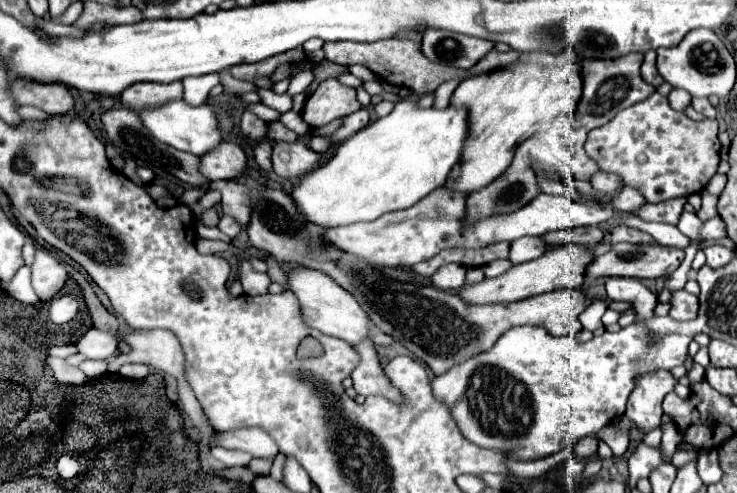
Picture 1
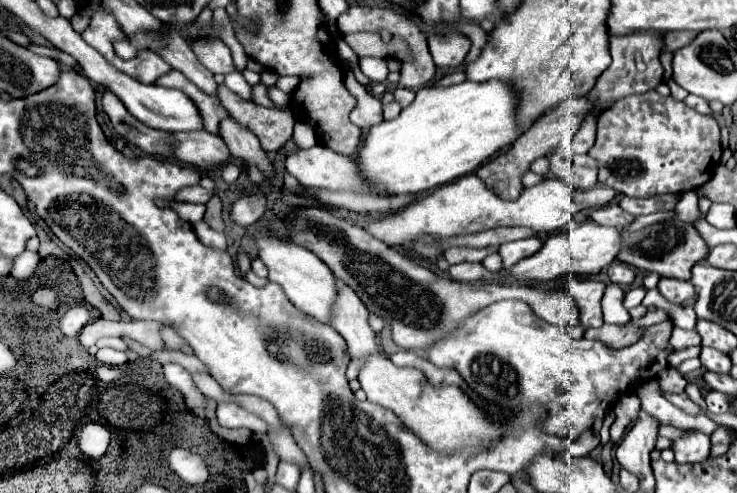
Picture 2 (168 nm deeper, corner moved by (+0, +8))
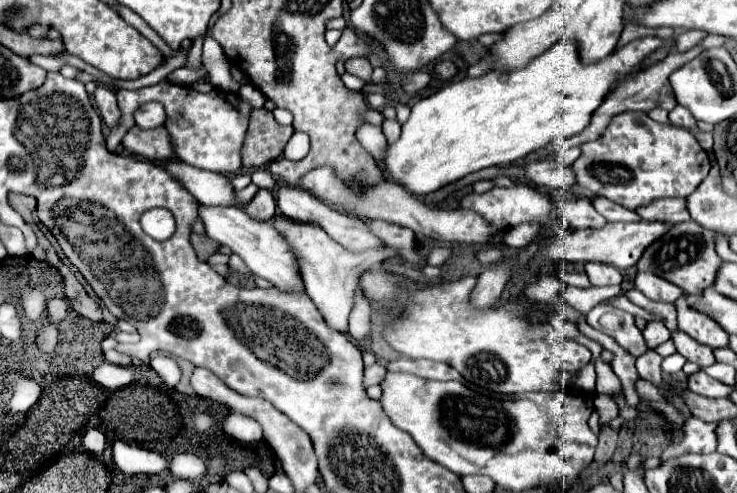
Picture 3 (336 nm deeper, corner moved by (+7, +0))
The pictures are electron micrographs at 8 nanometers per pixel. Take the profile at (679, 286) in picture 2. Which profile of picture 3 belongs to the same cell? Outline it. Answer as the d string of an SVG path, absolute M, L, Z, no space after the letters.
M639 272L635 278L635 288L641 290L647 298L655 302L675 302L683 296L683 290L673 286L671 282L651 274L651 272Z

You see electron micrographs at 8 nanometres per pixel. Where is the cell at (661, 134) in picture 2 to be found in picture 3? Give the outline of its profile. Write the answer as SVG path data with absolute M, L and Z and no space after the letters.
M623 112L619 116L613 116L607 130L601 134L601 138L583 144L581 156L575 160L573 170L577 172L577 184L585 190L589 190L595 196L609 198L613 202L623 204L625 208L637 210L641 206L651 204L657 198L687 198L695 192L695 188L705 180L705 176L711 170L711 162L695 134L687 128L673 126L671 122L661 124L651 120L643 112Z

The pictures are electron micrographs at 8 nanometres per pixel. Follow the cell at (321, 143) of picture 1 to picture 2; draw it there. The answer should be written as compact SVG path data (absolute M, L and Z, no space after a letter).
M298 122L298 124L294 126L294 136L292 136L292 140L294 140L296 148L300 148L300 150L306 150L306 148L318 144L316 131L312 126L308 126L306 122Z

